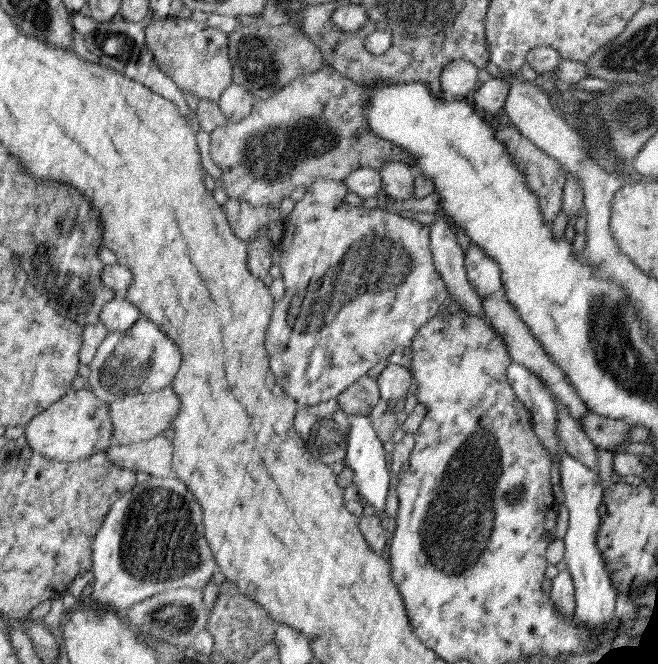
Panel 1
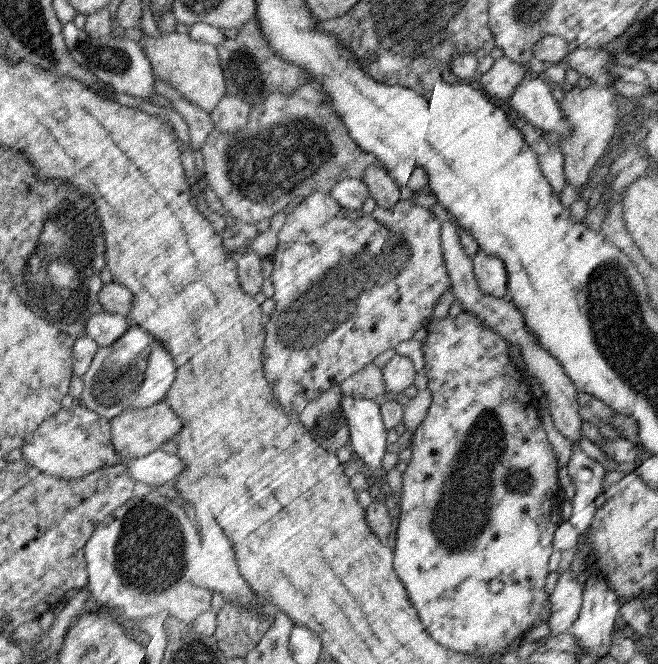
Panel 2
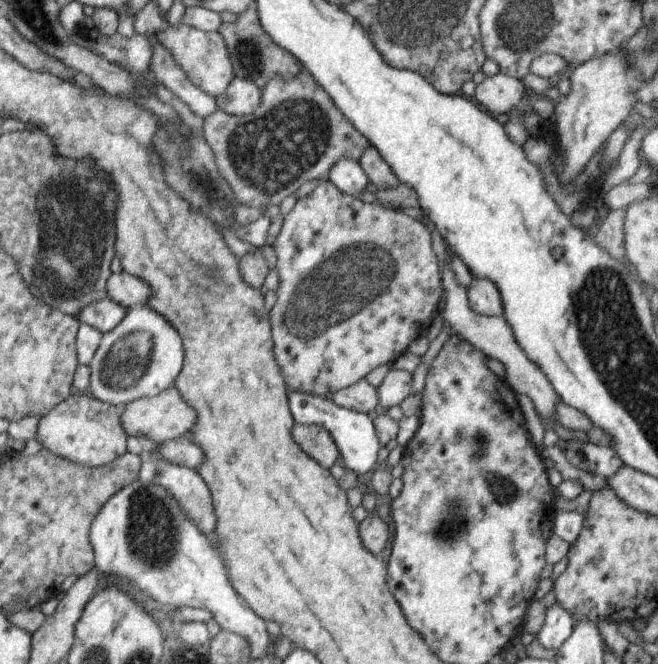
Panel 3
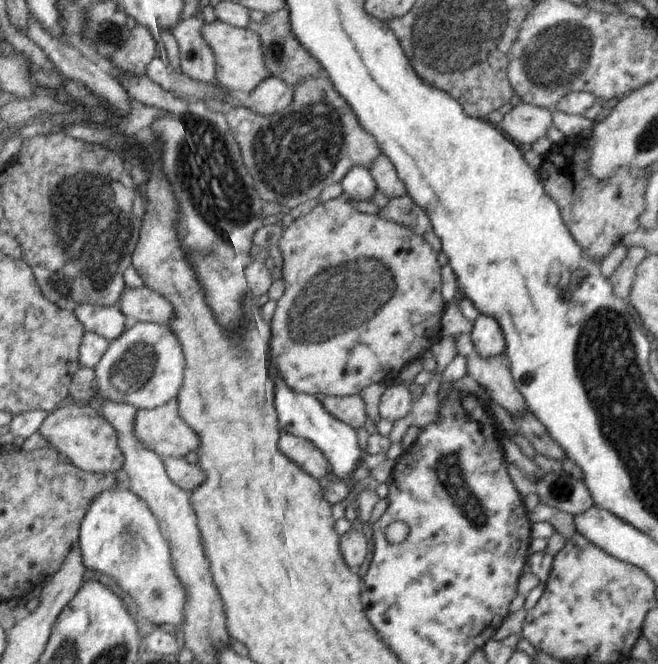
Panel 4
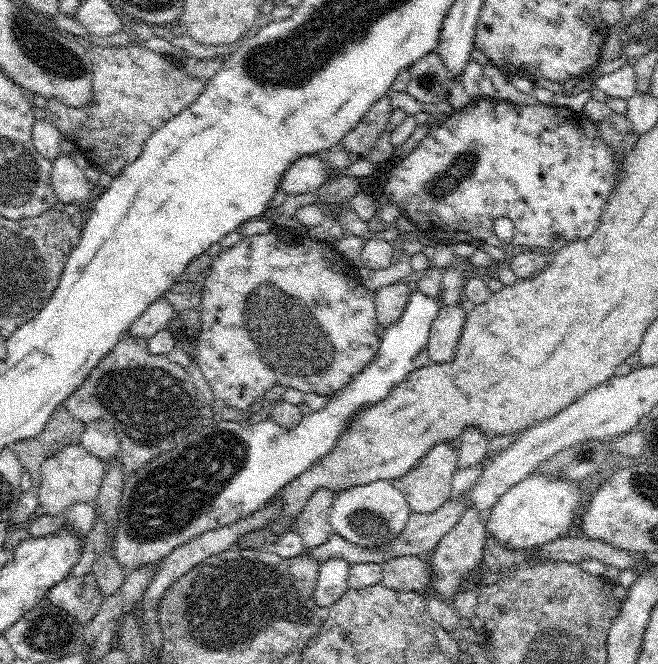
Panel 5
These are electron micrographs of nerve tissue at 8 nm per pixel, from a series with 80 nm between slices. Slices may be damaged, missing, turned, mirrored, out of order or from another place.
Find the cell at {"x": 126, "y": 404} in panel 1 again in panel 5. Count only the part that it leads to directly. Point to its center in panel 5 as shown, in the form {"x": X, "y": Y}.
{"x": 427, "y": 487}

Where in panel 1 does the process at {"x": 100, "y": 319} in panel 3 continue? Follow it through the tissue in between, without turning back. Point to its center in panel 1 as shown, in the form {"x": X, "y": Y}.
{"x": 118, "y": 316}

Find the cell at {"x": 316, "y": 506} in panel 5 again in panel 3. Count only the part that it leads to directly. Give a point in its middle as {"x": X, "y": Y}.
{"x": 128, "y": 291}

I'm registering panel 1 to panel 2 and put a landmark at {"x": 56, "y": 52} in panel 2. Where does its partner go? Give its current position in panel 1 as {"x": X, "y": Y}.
{"x": 62, "y": 39}

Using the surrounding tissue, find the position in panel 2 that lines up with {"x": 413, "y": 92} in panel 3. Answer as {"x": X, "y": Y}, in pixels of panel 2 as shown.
{"x": 407, "y": 105}

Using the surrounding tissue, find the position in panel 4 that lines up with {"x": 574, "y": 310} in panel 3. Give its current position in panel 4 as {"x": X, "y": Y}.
{"x": 575, "y": 347}

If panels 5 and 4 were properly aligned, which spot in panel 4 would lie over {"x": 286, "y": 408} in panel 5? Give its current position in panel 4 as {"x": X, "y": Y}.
{"x": 264, "y": 284}

